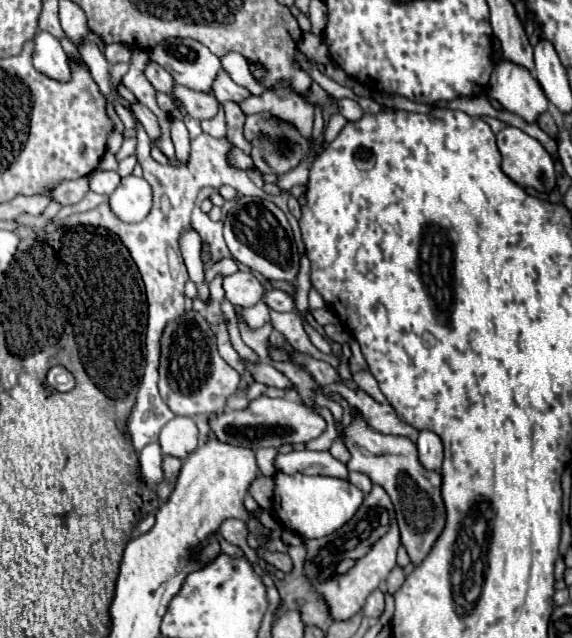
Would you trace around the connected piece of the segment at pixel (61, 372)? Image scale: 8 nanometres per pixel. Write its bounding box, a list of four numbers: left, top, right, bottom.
[48,367,74,391]

